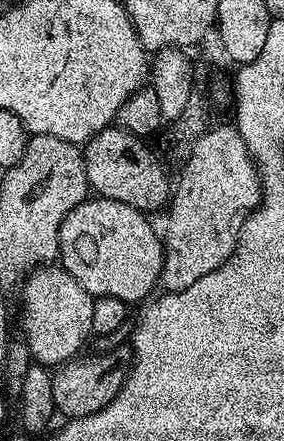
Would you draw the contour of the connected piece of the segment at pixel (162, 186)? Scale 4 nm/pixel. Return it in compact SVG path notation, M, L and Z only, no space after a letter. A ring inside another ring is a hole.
M117 125L105 127L100 133L96 133L87 139L82 151L82 161L86 166L86 181L89 190L95 196L112 201L120 201L124 205L132 205L132 209L143 213L151 213L157 207L165 208L170 202L172 194L172 179L166 176L164 168L158 165L158 159L145 147L143 140L137 135L123 131Z

